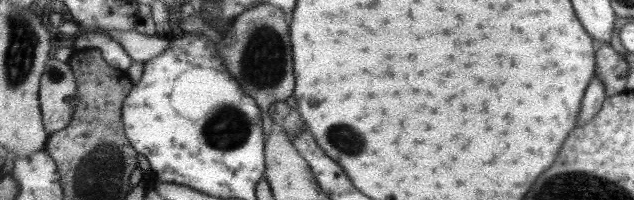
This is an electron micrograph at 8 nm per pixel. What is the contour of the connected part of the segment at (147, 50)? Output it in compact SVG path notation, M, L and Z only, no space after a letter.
M109 29L106 33L127 51L127 55L130 55L131 59L143 64L151 61L153 57L165 53L167 47L169 47L167 37L145 35L139 33L136 29L133 29L133 31Z

